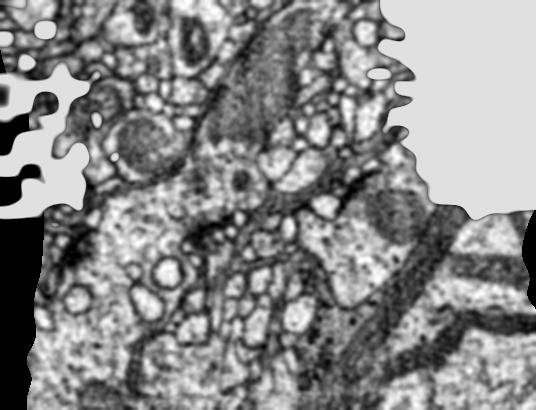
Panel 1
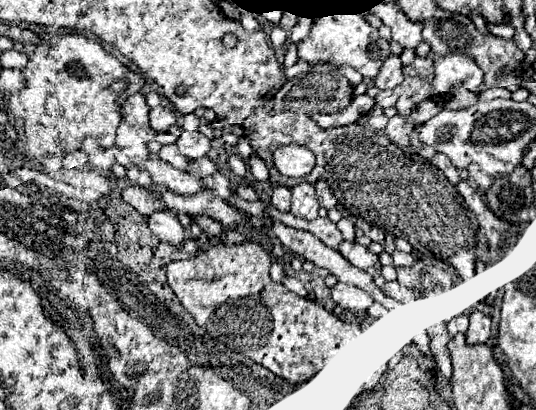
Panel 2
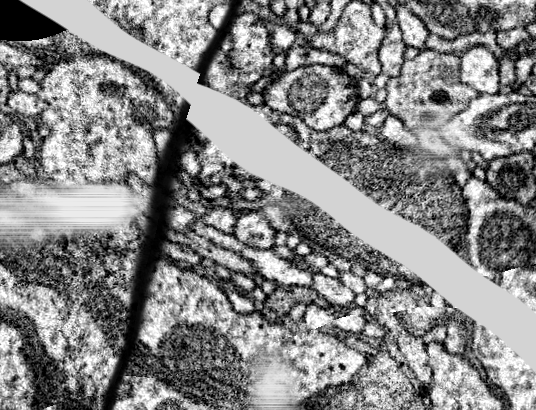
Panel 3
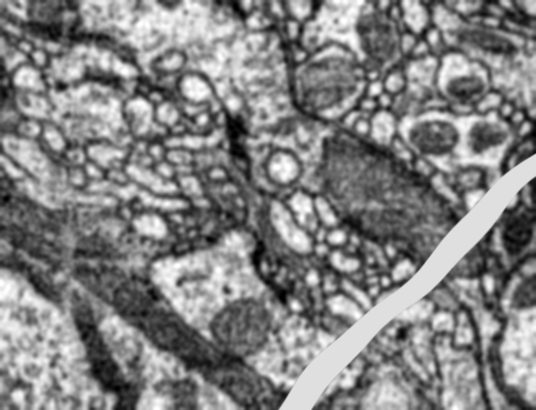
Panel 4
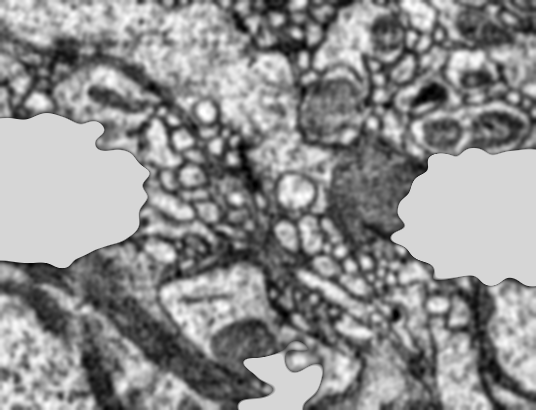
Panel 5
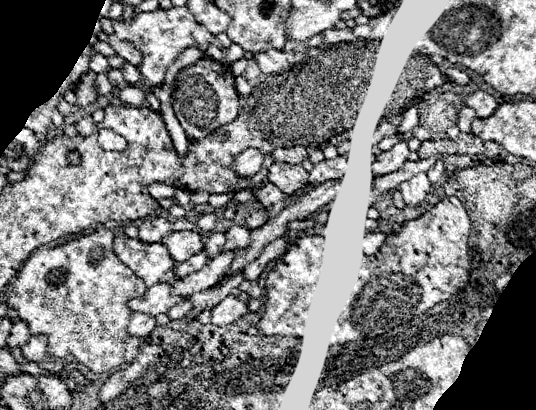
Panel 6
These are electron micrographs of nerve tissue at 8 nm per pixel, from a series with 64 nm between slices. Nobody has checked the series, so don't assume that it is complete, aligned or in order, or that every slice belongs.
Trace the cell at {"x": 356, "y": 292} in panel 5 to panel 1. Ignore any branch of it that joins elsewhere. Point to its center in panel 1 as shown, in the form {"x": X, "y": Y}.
{"x": 319, "y": 134}

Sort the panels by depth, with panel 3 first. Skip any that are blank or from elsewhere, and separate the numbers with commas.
3, 6, 2, 5, 4, 1

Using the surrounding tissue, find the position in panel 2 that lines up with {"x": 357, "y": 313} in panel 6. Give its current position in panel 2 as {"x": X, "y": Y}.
{"x": 219, "y": 309}

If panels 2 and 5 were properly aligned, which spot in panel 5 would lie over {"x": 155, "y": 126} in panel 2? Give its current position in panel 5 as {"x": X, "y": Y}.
{"x": 180, "y": 149}

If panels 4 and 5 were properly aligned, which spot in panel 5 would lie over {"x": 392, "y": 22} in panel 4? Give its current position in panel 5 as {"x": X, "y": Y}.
{"x": 395, "y": 13}

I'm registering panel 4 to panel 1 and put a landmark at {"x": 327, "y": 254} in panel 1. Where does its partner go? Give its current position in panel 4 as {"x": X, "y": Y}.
{"x": 208, "y": 253}

